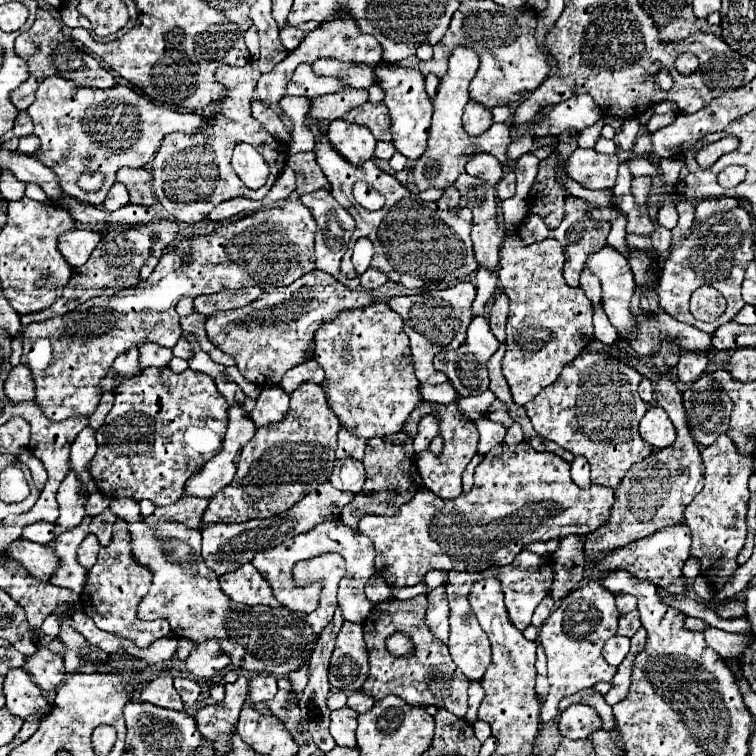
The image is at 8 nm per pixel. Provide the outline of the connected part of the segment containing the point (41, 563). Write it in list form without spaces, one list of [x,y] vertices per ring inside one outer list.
[[[15,540],[9,548],[7,554],[11,554],[17,562],[23,562],[27,572],[43,582],[49,582],[53,572],[59,568],[59,556],[51,546],[35,544],[29,540]]]

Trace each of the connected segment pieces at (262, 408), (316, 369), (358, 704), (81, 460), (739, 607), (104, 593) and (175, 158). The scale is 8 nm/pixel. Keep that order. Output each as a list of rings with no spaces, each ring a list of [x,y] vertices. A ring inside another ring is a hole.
[[[269,386],[259,396],[255,408],[251,410],[251,420],[255,428],[269,426],[275,422],[281,422],[289,410],[289,394],[279,390],[279,386]]]
[[[307,360],[295,368],[291,368],[283,380],[281,380],[281,388],[287,390],[289,394],[293,390],[297,390],[303,382],[315,382],[315,384],[321,384],[325,380],[325,374],[323,374],[323,368],[315,362],[315,360]]]
[[[361,690],[359,692],[353,692],[351,696],[349,696],[349,700],[347,700],[347,706],[351,706],[355,712],[367,712],[371,706],[375,704],[375,700],[373,698],[367,698]]]
[[[85,428],[77,442],[71,446],[71,470],[75,470],[79,474],[79,478],[83,480],[83,484],[87,488],[91,488],[91,492],[97,492],[97,484],[95,480],[91,478],[91,474],[87,472],[87,464],[93,460],[95,456],[95,450],[97,450],[97,440],[95,440],[95,430],[93,428]]]
[[[731,600],[731,602],[723,602],[717,606],[717,614],[721,618],[743,618],[745,616],[745,604]]]
[[[115,522],[113,540],[109,546],[99,550],[99,558],[97,558],[95,566],[89,570],[87,584],[81,592],[85,614],[93,618],[93,622],[99,630],[129,638],[139,648],[145,648],[151,642],[171,634],[171,628],[163,620],[143,622],[137,618],[137,606],[139,606],[141,598],[149,592],[149,586],[151,586],[151,572],[147,568],[139,566],[131,558],[131,534],[127,534],[127,524]]]
[[[251,60],[243,68],[221,66],[215,76],[217,76],[217,82],[229,90],[229,94],[221,99],[220,106],[215,108],[211,114],[212,121],[216,123],[213,126],[217,126],[217,130],[213,128],[213,134],[209,134],[209,136],[205,132],[195,132],[195,134],[173,132],[173,134],[169,134],[167,138],[163,138],[159,150],[153,158],[153,164],[151,164],[155,196],[161,202],[161,206],[177,222],[187,222],[187,224],[199,222],[211,212],[213,206],[217,206],[225,200],[237,198],[237,196],[261,200],[269,192],[269,188],[281,174],[281,170],[285,168],[285,158],[287,158],[289,146],[283,144],[281,140],[277,140],[275,136],[271,136],[251,116],[249,106],[253,100],[253,90],[261,76],[257,61]],[[239,142],[251,144],[271,166],[273,174],[269,174],[269,180],[261,190],[247,190],[231,166],[231,152],[233,152],[235,144],[239,144]]]

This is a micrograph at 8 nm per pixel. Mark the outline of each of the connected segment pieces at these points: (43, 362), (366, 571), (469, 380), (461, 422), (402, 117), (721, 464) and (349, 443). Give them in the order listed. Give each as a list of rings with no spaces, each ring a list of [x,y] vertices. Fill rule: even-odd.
[[[287,200],[283,206],[255,212],[235,222],[223,222],[213,234],[183,240],[173,252],[165,252],[149,280],[115,296],[87,300],[71,314],[23,328],[23,364],[31,368],[37,396],[35,402],[51,420],[91,416],[101,400],[99,382],[107,376],[113,360],[131,346],[155,342],[173,348],[181,338],[175,306],[185,296],[215,294],[223,288],[289,286],[315,270],[313,234],[317,226],[307,206]]]
[[[335,520],[335,522],[323,522],[319,526],[315,526],[311,532],[307,534],[299,534],[275,548],[267,548],[261,550],[253,556],[251,564],[259,570],[259,574],[269,582],[273,596],[277,598],[277,602],[293,612],[301,612],[301,614],[309,614],[317,608],[319,604],[319,592],[321,592],[321,584],[313,582],[307,586],[297,586],[293,582],[293,566],[301,560],[309,560],[315,556],[321,556],[325,552],[339,552],[345,562],[347,562],[347,572],[341,578],[338,587],[338,606],[343,610],[345,620],[353,620],[353,622],[363,622],[363,618],[369,614],[369,610],[373,608],[373,604],[365,598],[364,588],[367,580],[375,574],[375,564],[373,564],[373,556],[375,556],[375,548],[371,546],[371,540],[363,534],[355,534],[351,528],[347,528],[343,522]]]
[[[477,316],[477,318],[473,318],[467,329],[467,342],[453,352],[439,352],[435,356],[435,368],[449,378],[449,382],[457,390],[457,394],[461,394],[463,398],[477,396],[489,388],[487,360],[495,354],[497,348],[499,348],[499,340],[491,334],[489,322],[483,316]]]
[[[421,402],[413,412],[411,416],[407,418],[407,422],[403,424],[403,432],[411,438],[417,436],[417,426],[419,426],[419,420],[425,416],[425,414],[433,414],[437,420],[439,420],[439,436],[443,438],[443,450],[439,454],[433,454],[431,450],[423,450],[421,454],[417,454],[415,462],[417,462],[417,468],[419,468],[419,474],[421,474],[421,480],[423,480],[423,486],[427,490],[431,490],[433,494],[449,500],[449,498],[457,498],[461,494],[461,474],[463,470],[467,468],[467,464],[471,462],[471,458],[477,454],[477,442],[479,442],[479,434],[477,434],[477,428],[475,428],[475,422],[469,420],[457,406],[457,402],[451,402],[451,404],[433,404],[433,402]]]
[[[381,62],[377,68],[377,84],[385,92],[385,104],[389,108],[389,118],[393,126],[393,146],[409,160],[417,160],[427,148],[427,130],[431,124],[433,104],[425,92],[425,78],[415,68],[403,68],[389,62]]]
[[[721,434],[701,452],[701,456],[705,466],[705,486],[687,506],[685,522],[693,534],[691,556],[701,560],[701,576],[711,582],[715,592],[719,592],[727,578],[735,572],[737,554],[745,542],[745,514],[749,502],[747,480],[755,472],[755,458],[751,454],[741,454],[727,434]]]
[[[345,426],[339,430],[339,446],[337,446],[337,458],[355,458],[355,460],[363,460],[363,452],[365,452],[365,438],[355,436],[351,430],[347,430]]]

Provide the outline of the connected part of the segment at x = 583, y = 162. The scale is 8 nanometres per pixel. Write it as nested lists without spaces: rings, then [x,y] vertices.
[[[577,148],[567,160],[569,176],[589,190],[607,190],[615,186],[619,158],[617,154],[607,156],[595,150]]]

